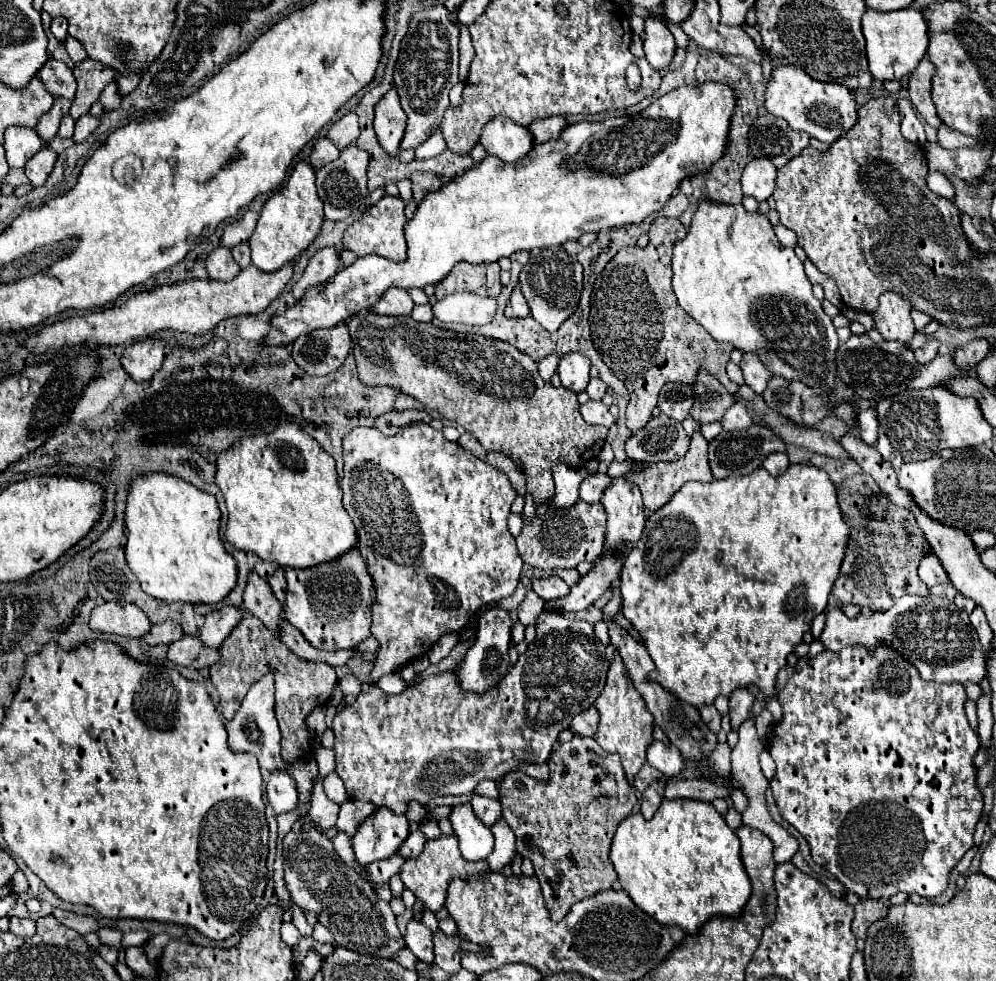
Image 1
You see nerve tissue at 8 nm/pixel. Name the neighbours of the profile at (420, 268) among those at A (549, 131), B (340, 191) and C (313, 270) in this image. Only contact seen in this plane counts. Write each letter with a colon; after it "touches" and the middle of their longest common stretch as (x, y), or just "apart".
A: touches (553, 139)
B: apart
C: touches (320, 283)

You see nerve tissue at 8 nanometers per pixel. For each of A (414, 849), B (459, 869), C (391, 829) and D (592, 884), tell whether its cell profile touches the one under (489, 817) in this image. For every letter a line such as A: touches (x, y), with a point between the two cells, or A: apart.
A: apart
B: apart
C: apart
D: touches (501, 807)

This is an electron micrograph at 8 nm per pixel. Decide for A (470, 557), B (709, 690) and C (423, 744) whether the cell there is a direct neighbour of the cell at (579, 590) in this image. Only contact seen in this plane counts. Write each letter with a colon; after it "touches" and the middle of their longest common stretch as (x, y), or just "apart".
A: apart
B: touches (620, 568)
C: touches (553, 611)

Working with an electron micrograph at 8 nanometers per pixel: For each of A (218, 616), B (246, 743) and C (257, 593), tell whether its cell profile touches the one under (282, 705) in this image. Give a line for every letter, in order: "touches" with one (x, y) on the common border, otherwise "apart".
A: touches (229, 632)
B: touches (273, 709)
C: touches (265, 626)

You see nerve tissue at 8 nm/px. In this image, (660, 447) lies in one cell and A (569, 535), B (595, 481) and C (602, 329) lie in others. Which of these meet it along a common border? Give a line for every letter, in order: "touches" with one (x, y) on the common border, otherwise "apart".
A: apart
B: apart
C: touches (643, 426)

